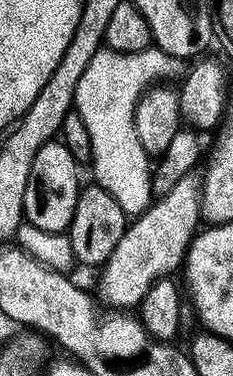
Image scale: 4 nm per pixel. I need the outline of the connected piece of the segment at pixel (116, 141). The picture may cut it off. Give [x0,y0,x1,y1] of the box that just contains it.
[74,46,185,218]

